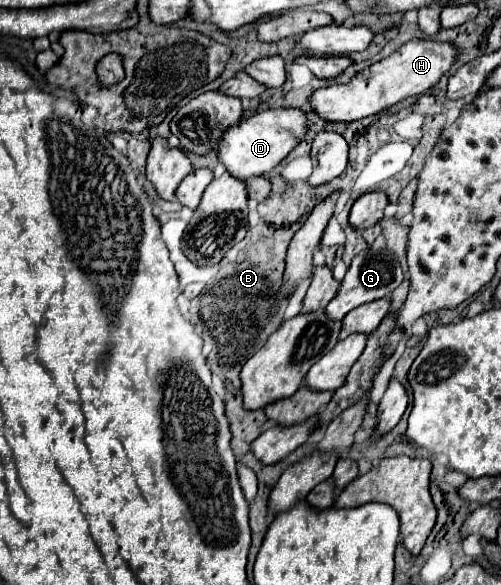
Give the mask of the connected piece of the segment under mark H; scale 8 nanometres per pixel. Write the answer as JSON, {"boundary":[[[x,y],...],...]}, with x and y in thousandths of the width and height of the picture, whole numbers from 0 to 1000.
{"boundary":[[[826,67],[802,77],[778,97],[731,115],[711,125],[691,145],[663,145],[623,159],[623,186],[655,207],[711,207],[750,197],[822,162],[838,162],[878,138],[878,132],[898,118],[910,97],[910,80],[898,74],[870,74],[850,67]]]}

